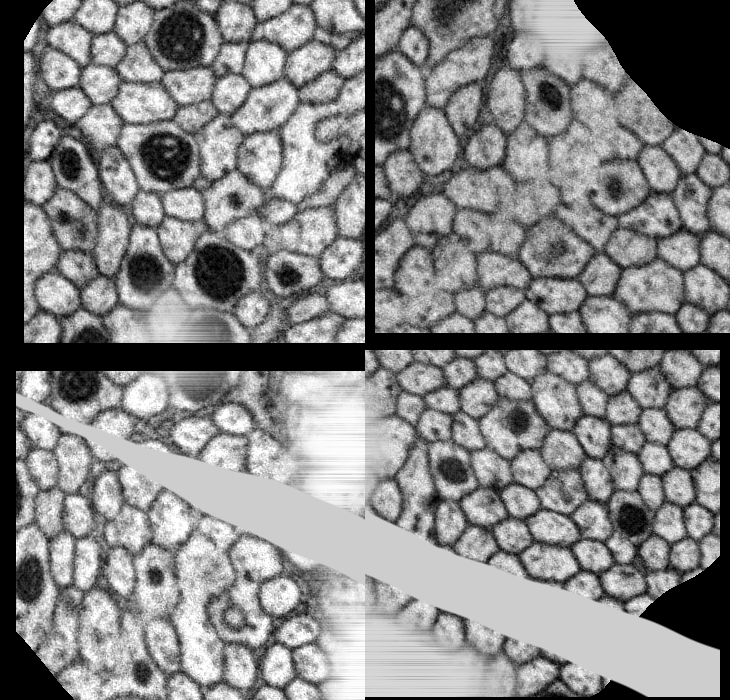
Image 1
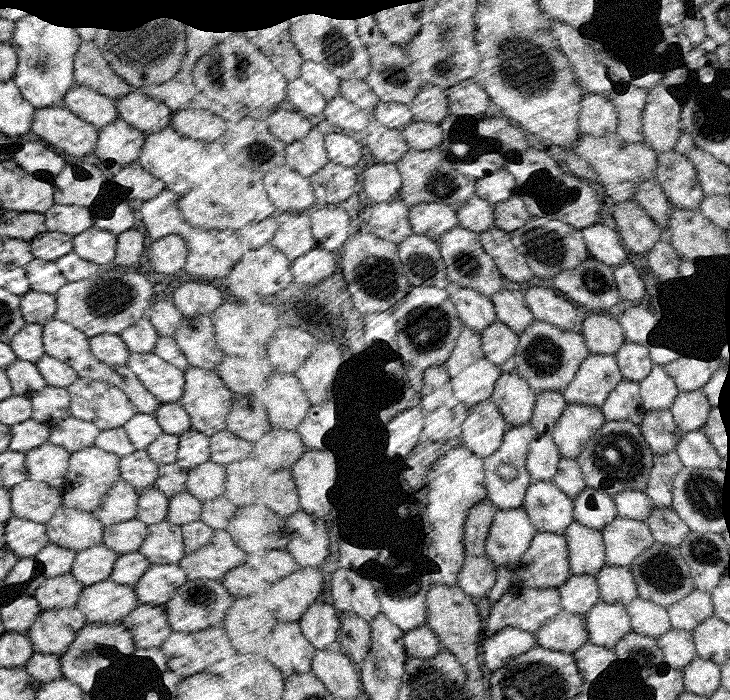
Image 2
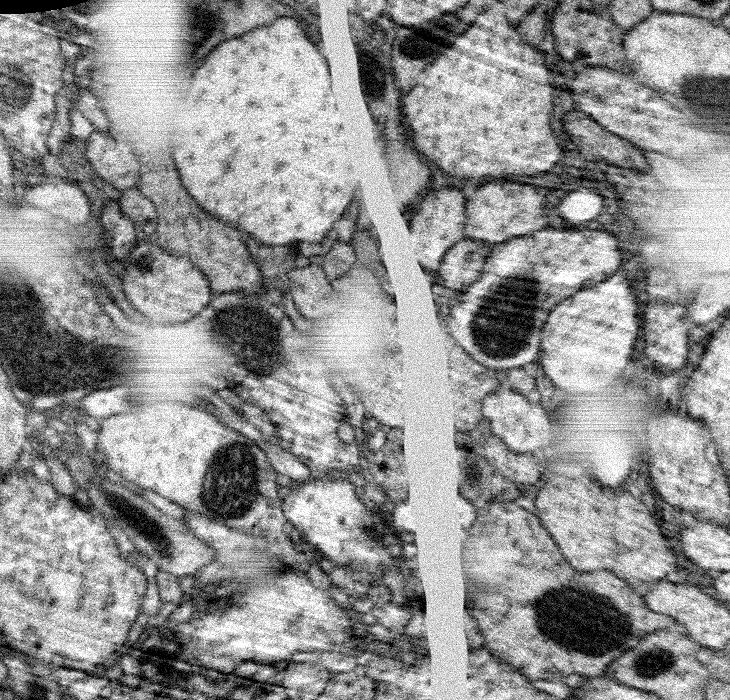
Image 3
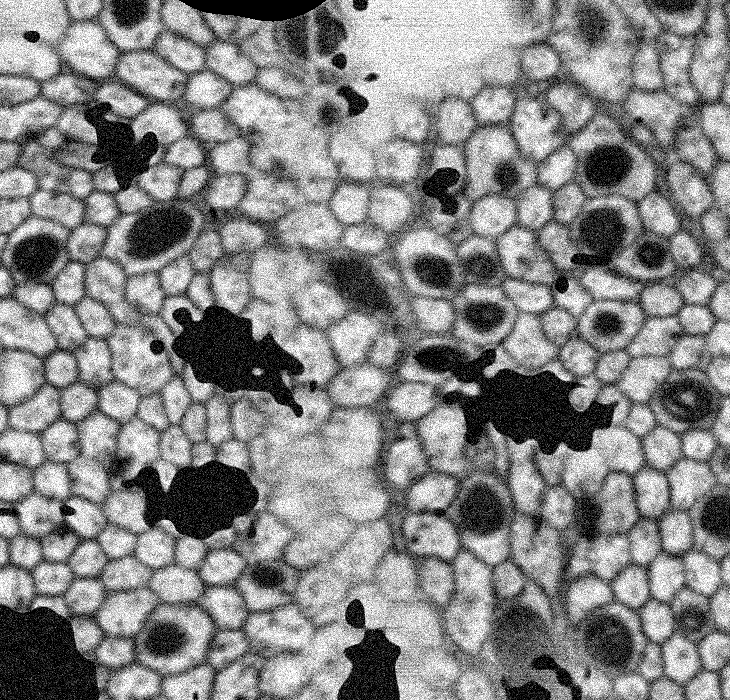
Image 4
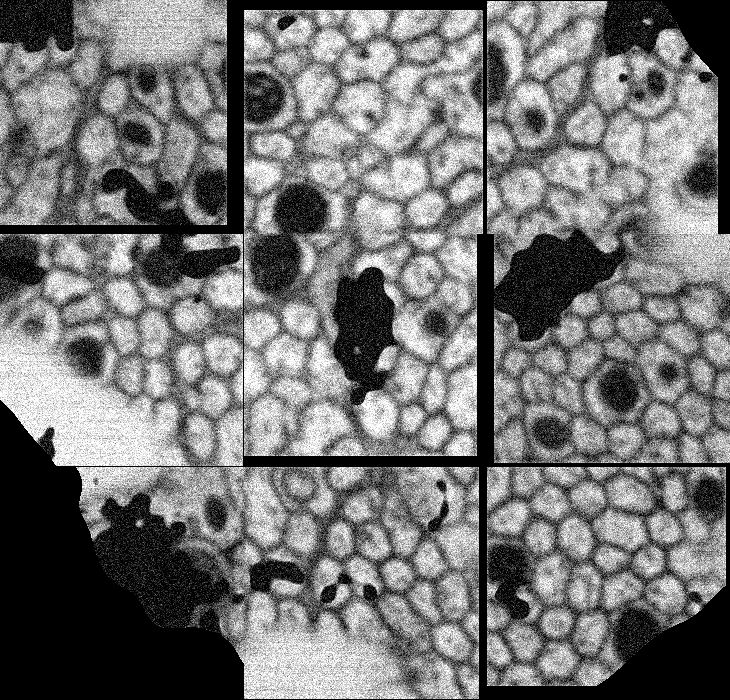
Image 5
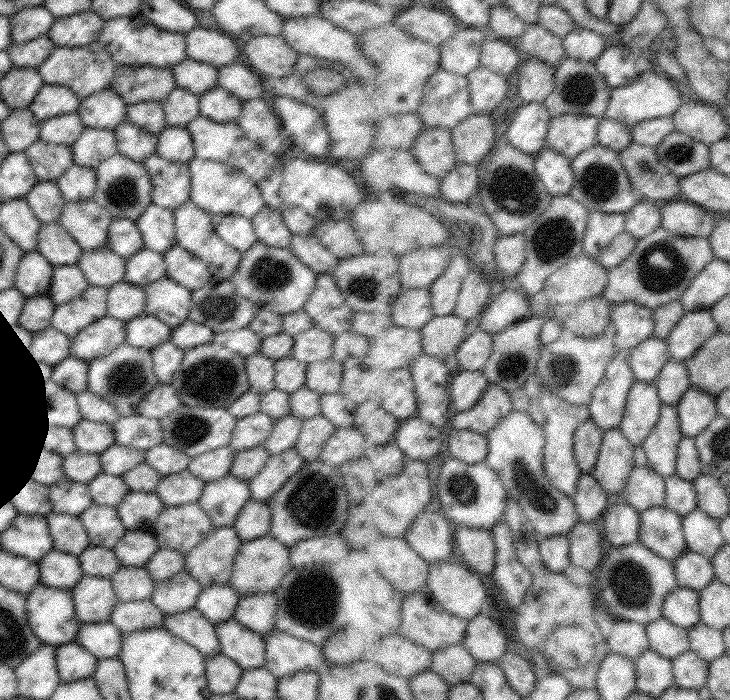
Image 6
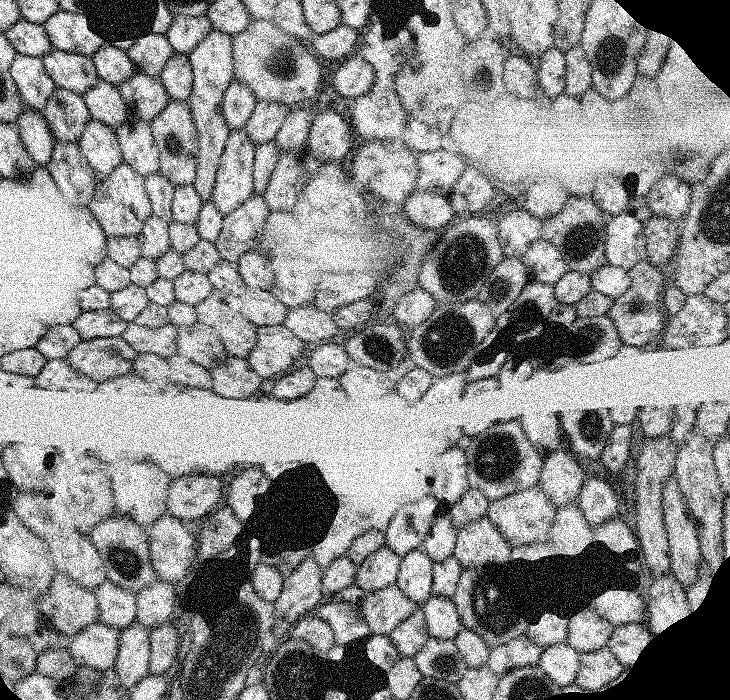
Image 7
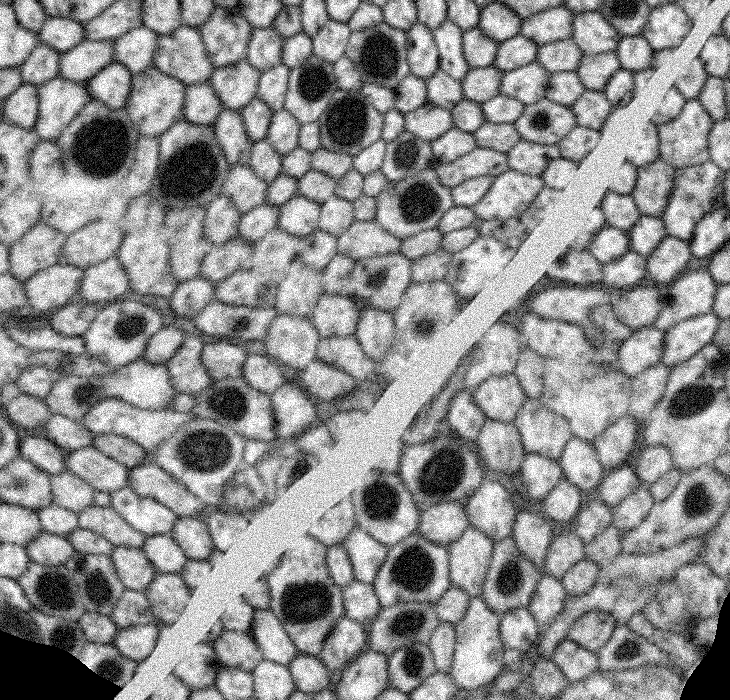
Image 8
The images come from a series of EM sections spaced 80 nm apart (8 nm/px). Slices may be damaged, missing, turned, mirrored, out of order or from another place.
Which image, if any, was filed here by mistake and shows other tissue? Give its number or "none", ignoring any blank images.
3

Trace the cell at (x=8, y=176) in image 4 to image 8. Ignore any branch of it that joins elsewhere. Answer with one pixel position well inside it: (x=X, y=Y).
(x=638, y=146)

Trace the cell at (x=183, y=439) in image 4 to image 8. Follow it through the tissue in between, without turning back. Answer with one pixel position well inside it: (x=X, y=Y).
(x=336, y=165)

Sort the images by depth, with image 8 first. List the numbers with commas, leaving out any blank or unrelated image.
8, 6, 5, 1, 7, 2, 4

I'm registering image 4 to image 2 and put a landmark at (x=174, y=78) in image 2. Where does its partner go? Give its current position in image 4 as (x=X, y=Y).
(x=263, y=39)

